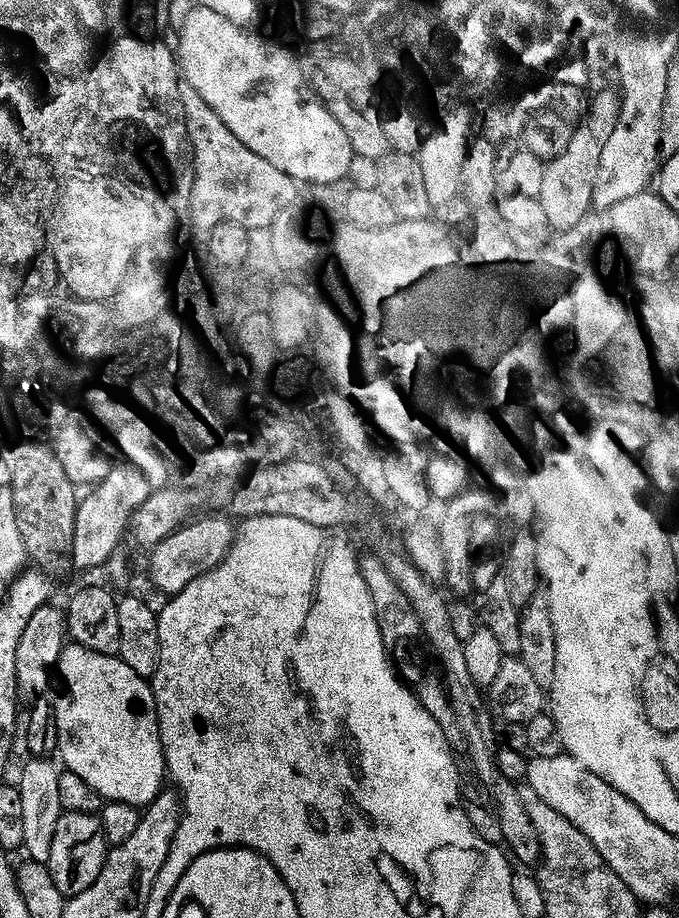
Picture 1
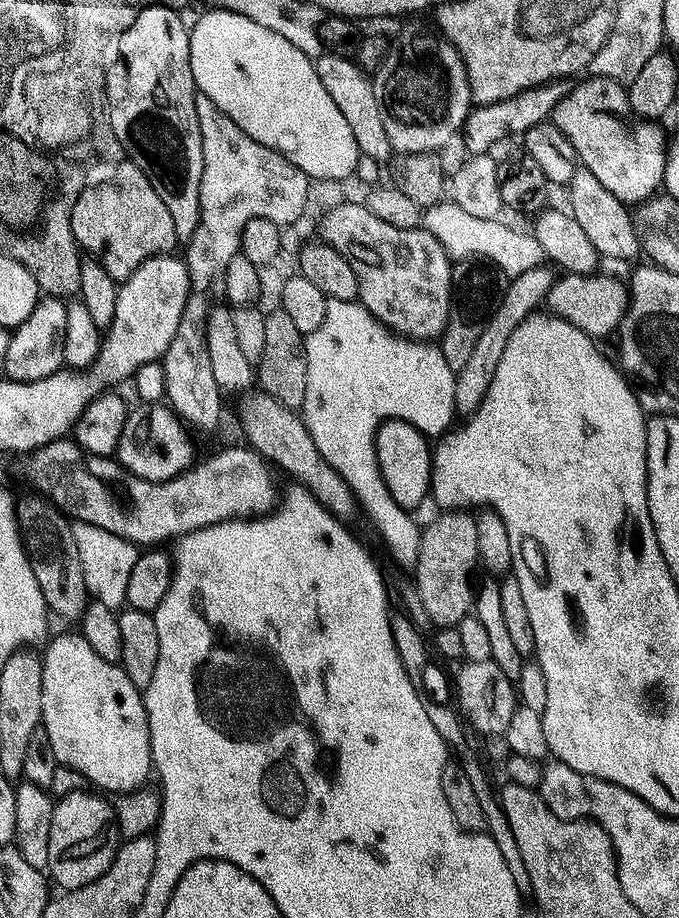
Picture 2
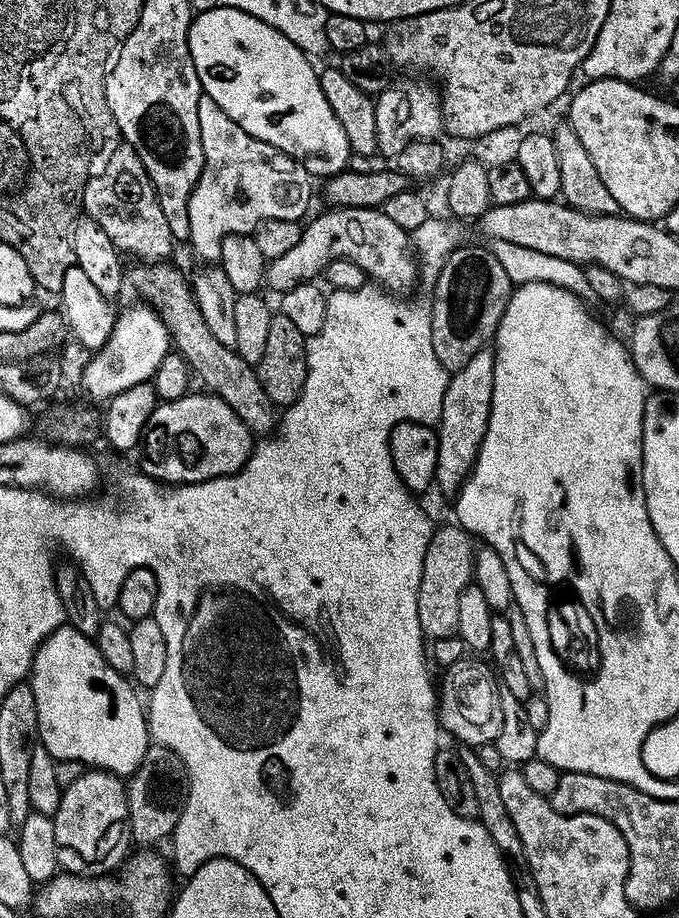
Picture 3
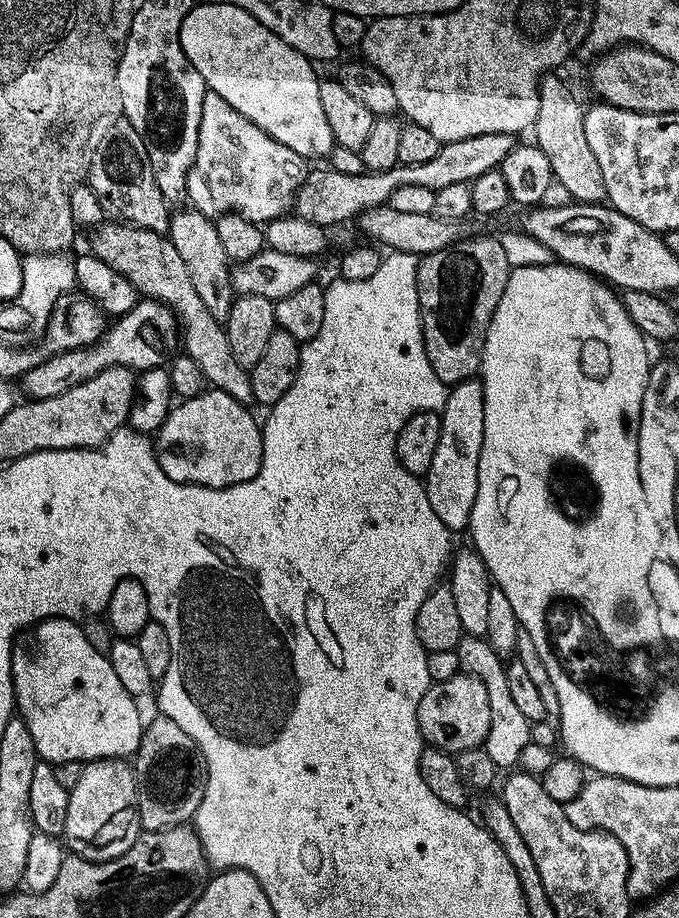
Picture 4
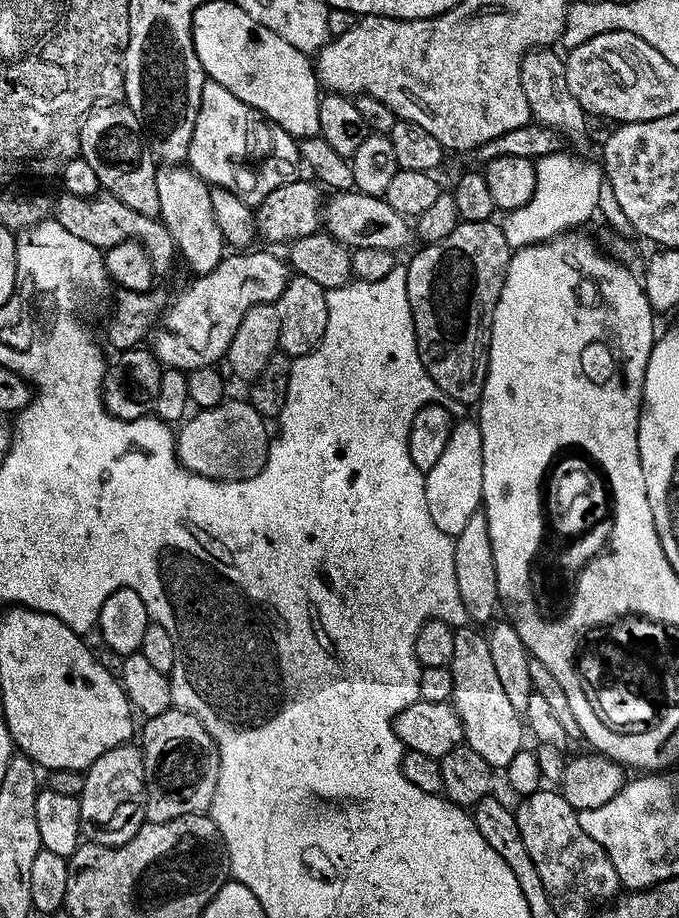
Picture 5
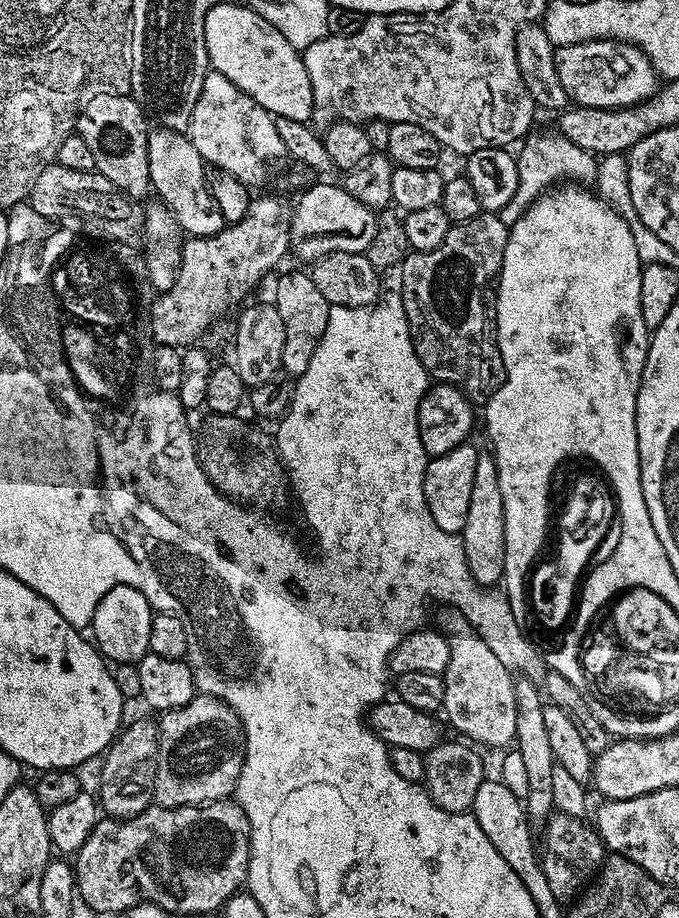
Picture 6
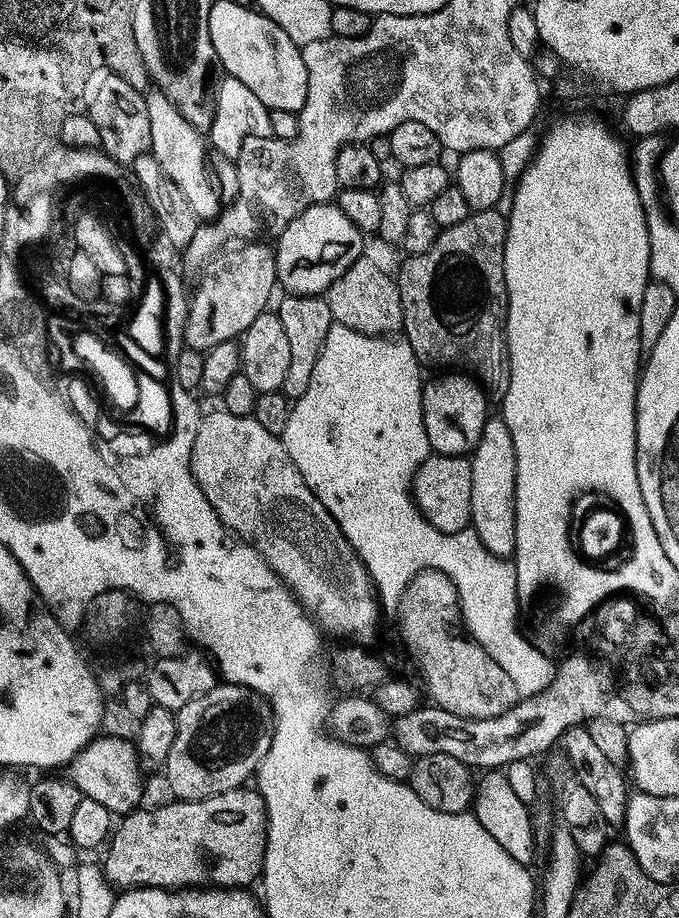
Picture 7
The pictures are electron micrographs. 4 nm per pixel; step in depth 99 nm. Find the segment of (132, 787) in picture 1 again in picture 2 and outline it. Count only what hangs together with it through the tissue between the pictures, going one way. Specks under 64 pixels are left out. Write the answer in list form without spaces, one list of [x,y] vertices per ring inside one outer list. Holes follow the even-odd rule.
[[[54,636],[47,641],[48,649],[42,652],[42,726],[50,738],[50,746],[54,746],[57,764],[78,770],[78,774],[82,774],[89,785],[97,784],[92,786],[105,788],[100,789],[105,793],[136,791],[147,781],[144,779],[148,772],[150,776],[154,768],[148,715],[141,689],[130,682],[120,664],[111,664],[106,662],[106,658],[98,658],[84,636]]]

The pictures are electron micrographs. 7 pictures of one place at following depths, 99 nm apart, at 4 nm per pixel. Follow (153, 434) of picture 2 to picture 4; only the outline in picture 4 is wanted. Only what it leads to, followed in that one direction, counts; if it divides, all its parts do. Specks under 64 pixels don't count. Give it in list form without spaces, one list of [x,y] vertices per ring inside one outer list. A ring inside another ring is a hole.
[[[210,388],[202,395],[181,401],[168,413],[156,433],[156,460],[176,484],[197,484],[203,488],[229,488],[250,482],[264,461],[264,436],[247,405],[225,391]]]

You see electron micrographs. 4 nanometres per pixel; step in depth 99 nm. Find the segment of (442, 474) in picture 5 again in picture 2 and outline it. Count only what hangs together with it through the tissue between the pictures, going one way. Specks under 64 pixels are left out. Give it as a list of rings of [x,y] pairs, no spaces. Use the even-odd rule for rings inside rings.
[[[539,266],[520,277],[514,277],[508,284],[509,288],[505,292],[503,289],[494,311],[487,317],[482,334],[478,334],[478,343],[470,354],[470,362],[466,362],[466,366],[456,373],[454,402],[457,413],[471,414],[480,409],[482,398],[486,398],[490,390],[490,382],[494,382],[494,374],[498,370],[498,362],[502,362],[502,353],[506,351],[506,342],[510,342],[510,334],[514,334],[522,321],[539,309],[536,308],[539,304],[541,307],[545,303],[554,279],[553,273],[548,273],[545,268]]]

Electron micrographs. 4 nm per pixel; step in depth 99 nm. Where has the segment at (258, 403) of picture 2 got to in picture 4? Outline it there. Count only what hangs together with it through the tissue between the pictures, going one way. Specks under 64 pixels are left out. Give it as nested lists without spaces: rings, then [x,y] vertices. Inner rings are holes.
[[[116,222],[107,223],[100,231],[102,231],[100,236],[90,248],[91,255],[122,274],[136,287],[141,297],[157,300],[159,304],[165,304],[167,308],[172,309],[182,329],[183,351],[190,358],[194,358],[194,362],[198,362],[205,381],[213,389],[225,391],[238,402],[251,405],[253,403],[252,377],[249,369],[240,366],[234,358],[225,325],[216,321],[211,316],[210,310],[203,305],[202,298],[198,296],[193,283],[190,282],[186,262],[182,262],[182,254],[174,250],[171,239],[158,232]]]

